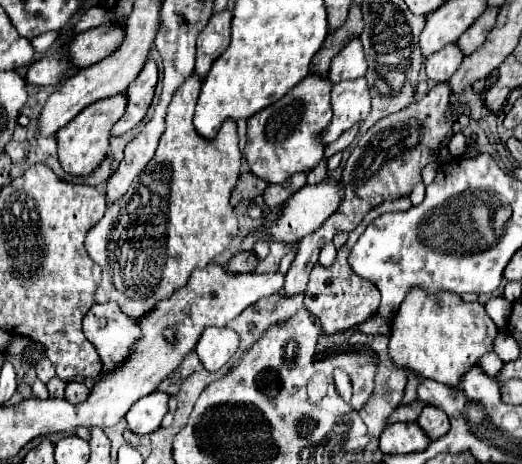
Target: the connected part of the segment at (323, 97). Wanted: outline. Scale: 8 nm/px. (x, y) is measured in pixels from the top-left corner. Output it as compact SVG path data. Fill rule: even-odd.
M312 72L282 100L248 118L248 144L244 154L250 170L258 178L270 184L284 184L298 172L310 172L322 160L324 146L320 144L320 134L332 120L332 88L334 84L330 84L328 76Z

